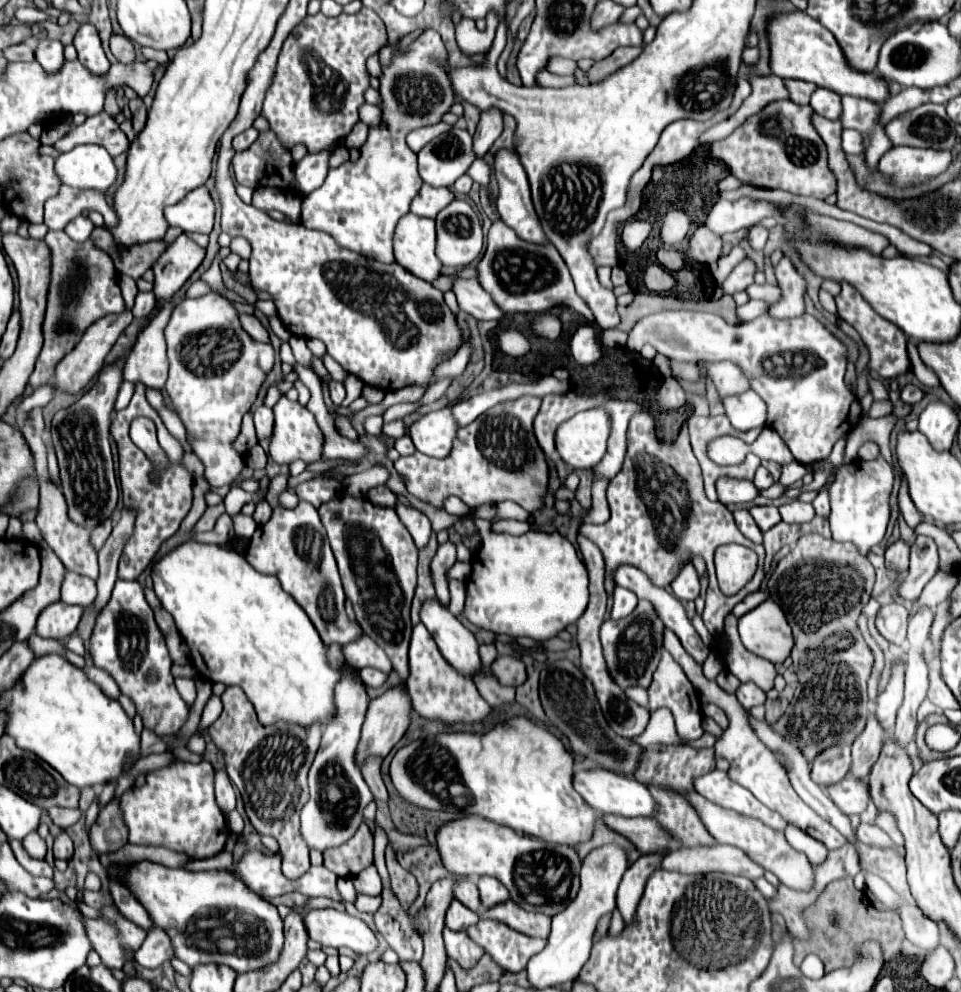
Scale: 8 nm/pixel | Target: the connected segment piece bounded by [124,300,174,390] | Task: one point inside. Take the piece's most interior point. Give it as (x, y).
(147, 363)

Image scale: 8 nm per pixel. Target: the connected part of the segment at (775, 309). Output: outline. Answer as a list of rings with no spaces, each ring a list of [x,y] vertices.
[[[782,258],[780,264],[776,266],[776,280],[778,280],[778,288],[782,292],[782,296],[778,302],[770,304],[768,316],[776,318],[776,320],[802,316],[804,314],[806,282],[796,272],[796,268],[790,264],[788,258]]]

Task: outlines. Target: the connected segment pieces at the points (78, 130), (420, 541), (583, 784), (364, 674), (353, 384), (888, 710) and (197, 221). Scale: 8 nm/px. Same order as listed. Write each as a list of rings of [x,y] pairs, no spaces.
[[[100,112],[96,116],[86,118],[84,124],[74,126],[66,138],[60,138],[56,142],[56,148],[62,152],[72,150],[78,144],[98,144],[108,150],[112,158],[124,154],[130,146],[130,140],[120,130],[120,126],[114,122],[114,118],[106,112]]]
[[[400,498],[400,502],[398,502],[398,506],[396,506],[396,512],[398,512],[400,520],[408,526],[408,532],[412,534],[416,546],[418,546],[418,548],[426,546],[426,542],[428,542],[428,538],[430,538],[430,532],[432,532],[430,520],[428,520],[420,510],[408,508],[402,498]]]
[[[592,768],[592,770],[580,770],[574,772],[572,778],[574,790],[600,814],[618,814],[618,816],[652,816],[654,814],[654,800],[646,786],[636,782],[634,778],[626,778],[622,774],[614,774],[610,770]]]
[[[361,669],[360,678],[368,688],[380,688],[386,682],[386,674],[378,669]]]
[[[349,374],[345,379],[345,381],[343,382],[343,385],[347,391],[347,394],[346,394],[346,398],[344,399],[344,401],[339,407],[346,408],[354,400],[360,397],[364,383],[357,376],[354,376],[353,374]]]
[[[896,666],[894,674],[890,678],[890,684],[874,700],[874,714],[886,730],[894,728],[896,712],[902,704],[902,698],[904,698],[904,670],[902,670],[902,666]]]
[[[206,186],[192,190],[184,200],[166,208],[166,220],[170,226],[180,226],[184,232],[210,234],[214,226],[216,206]]]

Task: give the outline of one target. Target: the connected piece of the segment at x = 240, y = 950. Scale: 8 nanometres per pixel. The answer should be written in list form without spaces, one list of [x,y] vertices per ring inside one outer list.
[[[142,860],[132,866],[108,866],[108,878],[120,882],[130,890],[130,894],[146,908],[150,920],[160,926],[174,948],[174,956],[188,966],[198,964],[226,964],[238,974],[244,974],[248,970],[256,970],[262,966],[268,966],[278,958],[284,942],[282,932],[282,920],[278,916],[278,910],[274,904],[270,904],[264,898],[258,898],[258,894],[250,892],[244,882],[234,878],[230,870],[208,870],[208,872],[188,872],[182,868],[166,868],[162,864]]]

